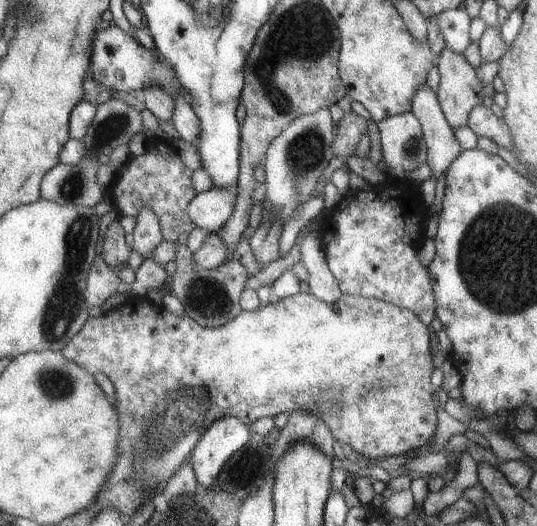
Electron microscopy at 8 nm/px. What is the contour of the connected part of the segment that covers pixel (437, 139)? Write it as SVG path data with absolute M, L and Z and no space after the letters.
M427 84L413 97L411 112L418 118L424 131L428 145L427 163L431 167L431 179L437 183L461 154L461 145L442 111L437 93L429 89Z

